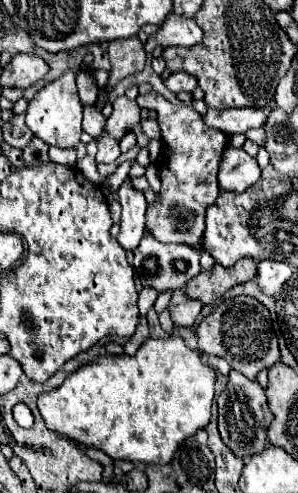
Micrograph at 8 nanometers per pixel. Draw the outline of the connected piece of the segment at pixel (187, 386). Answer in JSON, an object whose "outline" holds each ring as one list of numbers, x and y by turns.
{"outline":[[180,336,148,338,134,356,128,354,106,354,96,362,80,366,72,372,60,388,42,392,38,396,38,410,46,426,66,438,94,446,106,452,110,458,130,460,136,464,168,464,172,462,178,446,184,438,196,434,212,418,216,372,202,364,200,354,186,346]]}

